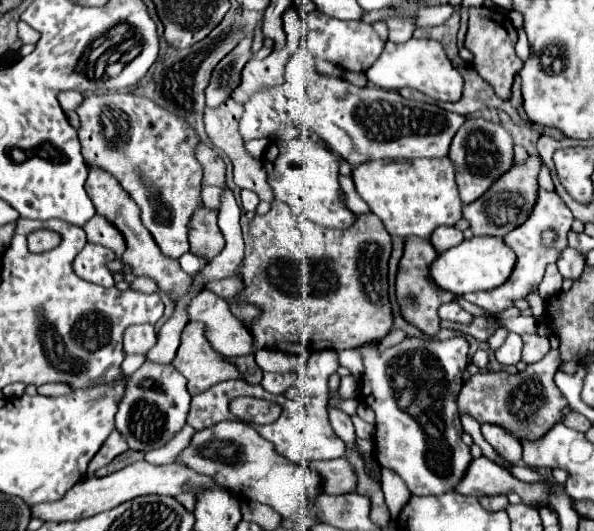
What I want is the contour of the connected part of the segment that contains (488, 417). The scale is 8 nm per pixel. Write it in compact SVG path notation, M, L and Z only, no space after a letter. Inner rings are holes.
M550 350L546 358L526 366L526 370L520 374L504 374L504 372L474 374L462 386L462 392L458 396L458 408L460 412L470 412L478 422L504 426L516 438L536 440L544 436L560 420L562 410L568 404L558 386L554 384L554 374L558 366L560 366L560 352Z

